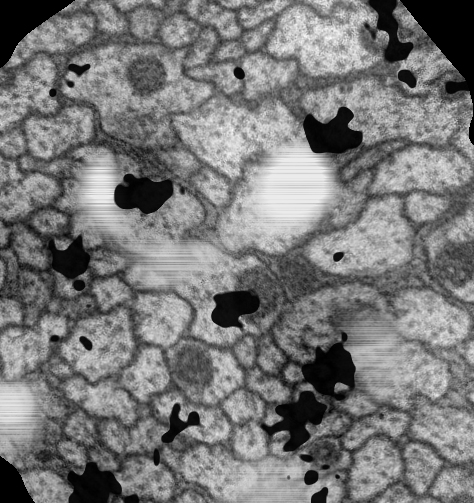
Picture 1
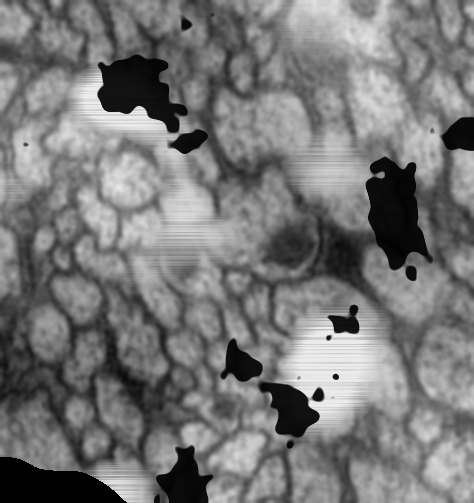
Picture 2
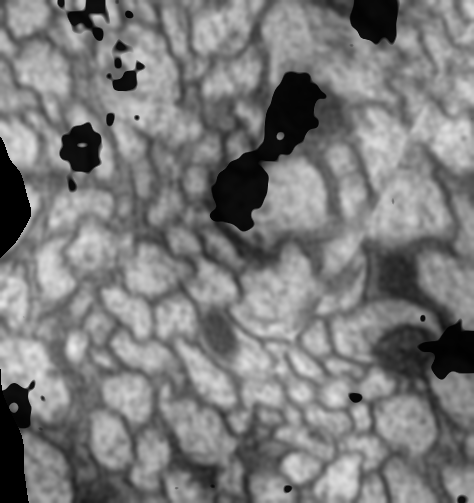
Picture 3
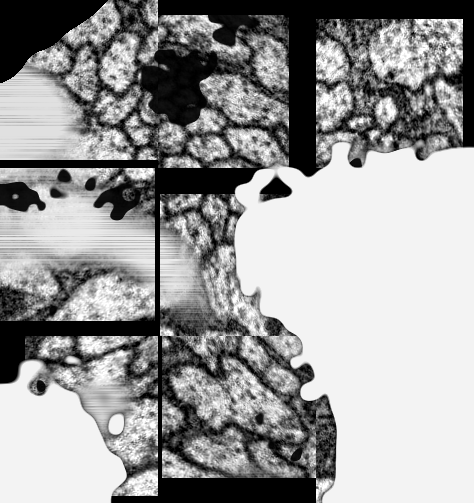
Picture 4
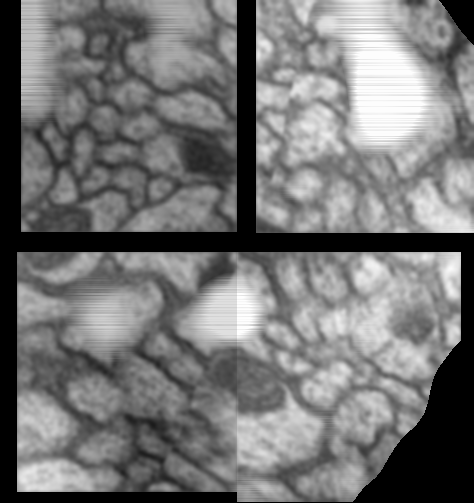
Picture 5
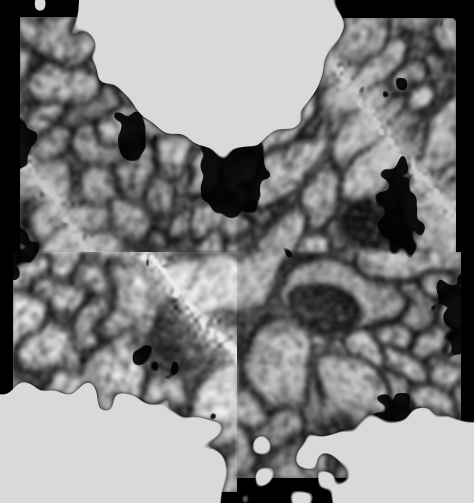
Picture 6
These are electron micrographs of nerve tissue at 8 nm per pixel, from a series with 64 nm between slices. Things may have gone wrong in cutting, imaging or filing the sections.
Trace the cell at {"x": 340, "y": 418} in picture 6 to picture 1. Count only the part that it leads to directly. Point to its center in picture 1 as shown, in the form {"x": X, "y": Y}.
{"x": 408, "y": 373}

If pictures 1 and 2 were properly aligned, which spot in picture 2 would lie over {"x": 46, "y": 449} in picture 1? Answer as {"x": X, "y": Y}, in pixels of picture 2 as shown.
{"x": 28, "y": 217}

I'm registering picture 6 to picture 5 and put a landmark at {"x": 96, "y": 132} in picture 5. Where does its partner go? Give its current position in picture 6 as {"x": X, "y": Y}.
{"x": 432, "y": 367}

